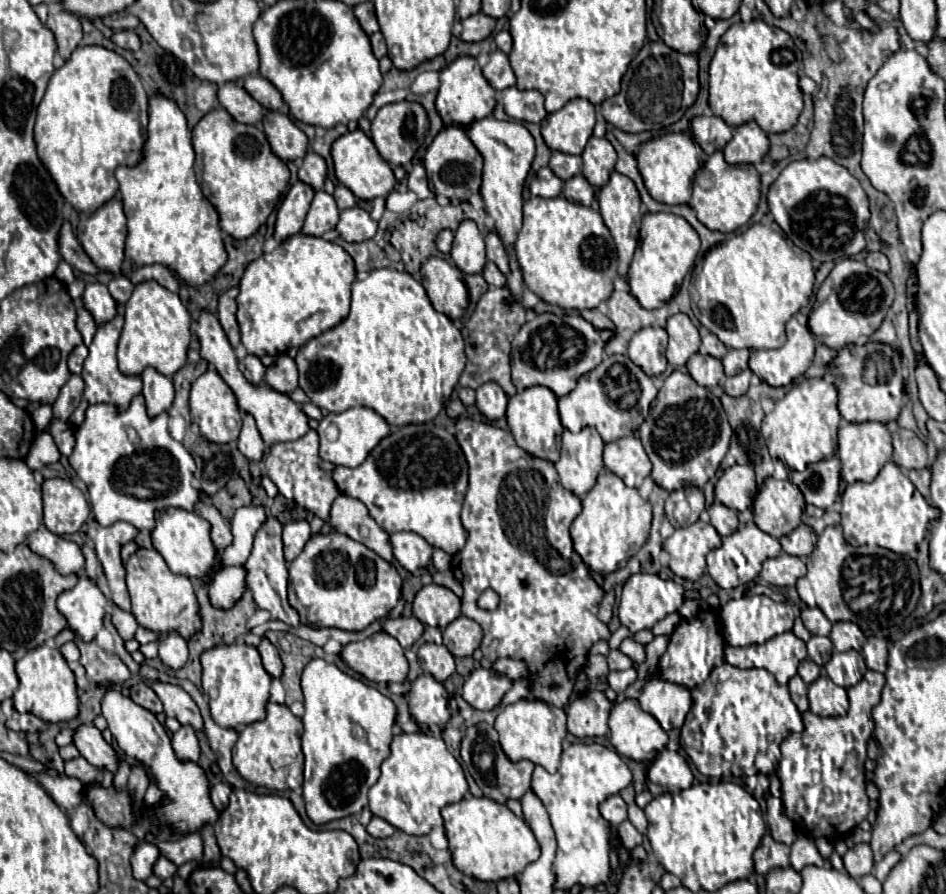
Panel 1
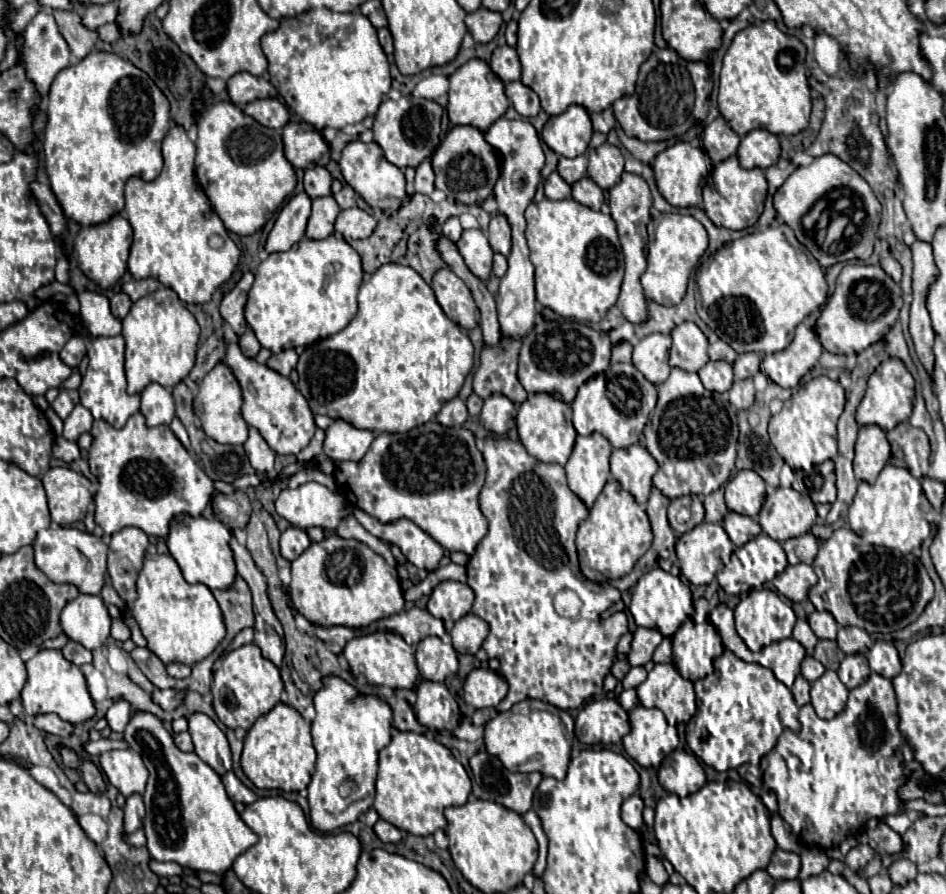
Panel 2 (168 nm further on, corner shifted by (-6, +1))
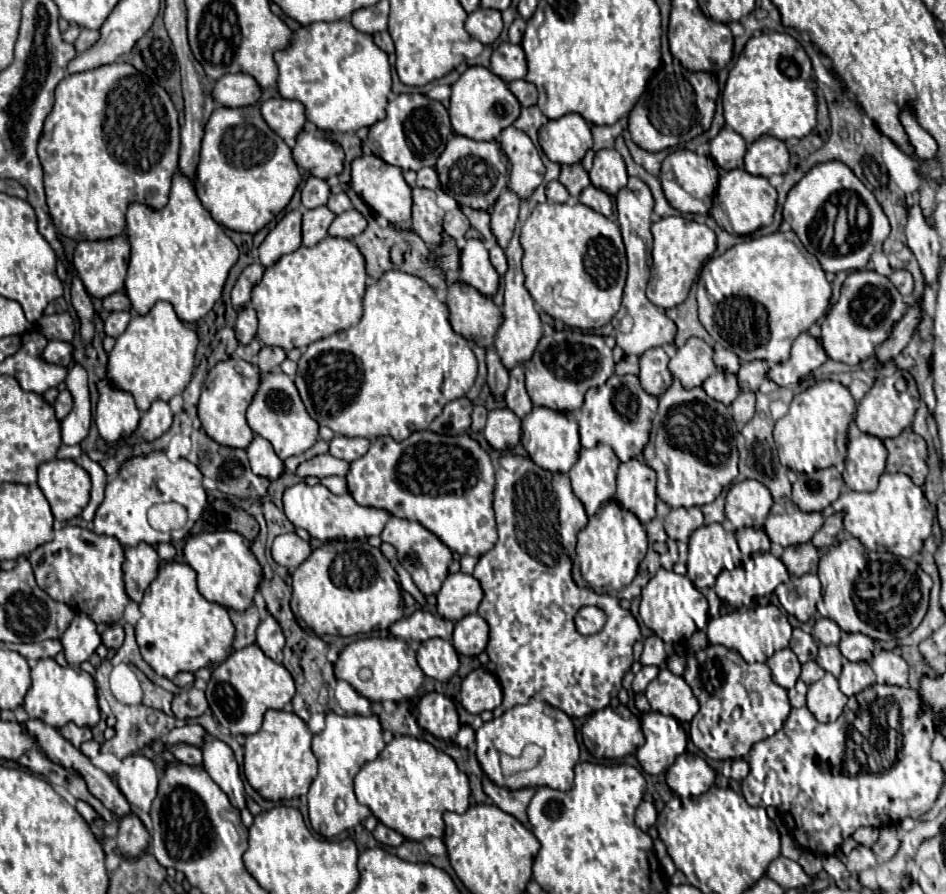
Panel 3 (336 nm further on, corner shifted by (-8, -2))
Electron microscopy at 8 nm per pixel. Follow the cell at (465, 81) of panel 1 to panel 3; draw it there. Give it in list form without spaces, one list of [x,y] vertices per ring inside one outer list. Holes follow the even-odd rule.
[[[469,67],[455,83],[453,83],[449,115],[455,133],[481,139],[481,141],[497,141],[503,129],[511,127],[515,119],[521,115],[519,99],[509,91],[507,83],[501,81],[487,67]]]

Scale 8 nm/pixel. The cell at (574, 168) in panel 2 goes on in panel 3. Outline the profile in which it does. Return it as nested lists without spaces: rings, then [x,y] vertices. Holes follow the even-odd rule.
[[[575,163],[575,165],[563,165],[561,167],[561,177],[559,181],[565,185],[565,189],[571,193],[573,201],[581,195],[581,191],[585,187],[589,187],[589,175],[587,171],[581,167],[581,163]]]

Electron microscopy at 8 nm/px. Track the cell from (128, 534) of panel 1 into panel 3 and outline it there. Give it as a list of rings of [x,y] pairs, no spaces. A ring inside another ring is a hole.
[[[139,543],[137,547],[125,547],[125,565],[123,565],[123,579],[127,595],[139,603],[143,599],[145,589],[157,577],[159,557],[155,547],[147,543]]]

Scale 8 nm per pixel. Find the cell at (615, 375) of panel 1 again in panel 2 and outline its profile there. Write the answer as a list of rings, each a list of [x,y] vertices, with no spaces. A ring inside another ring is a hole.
[[[611,364],[609,370],[597,374],[579,388],[577,398],[571,402],[571,420],[577,434],[589,436],[591,432],[599,432],[615,448],[627,448],[641,440],[643,426],[649,418],[649,412],[655,408],[655,402],[655,384],[649,382],[633,364]]]

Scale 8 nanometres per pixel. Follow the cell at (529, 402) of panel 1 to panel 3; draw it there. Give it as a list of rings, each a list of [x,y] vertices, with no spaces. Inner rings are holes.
[[[535,407],[523,421],[521,421],[521,445],[527,449],[529,457],[543,469],[553,473],[569,473],[569,469],[575,465],[579,457],[579,433],[577,433],[577,421],[573,413],[553,411],[545,407]]]

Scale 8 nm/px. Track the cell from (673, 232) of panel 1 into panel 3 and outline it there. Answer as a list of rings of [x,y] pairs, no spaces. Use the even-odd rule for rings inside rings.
[[[663,217],[651,225],[651,233],[653,233],[653,263],[651,263],[651,279],[647,285],[647,299],[661,309],[671,309],[687,299],[687,293],[695,277],[699,275],[703,263],[715,253],[717,239],[707,225],[683,217]]]

